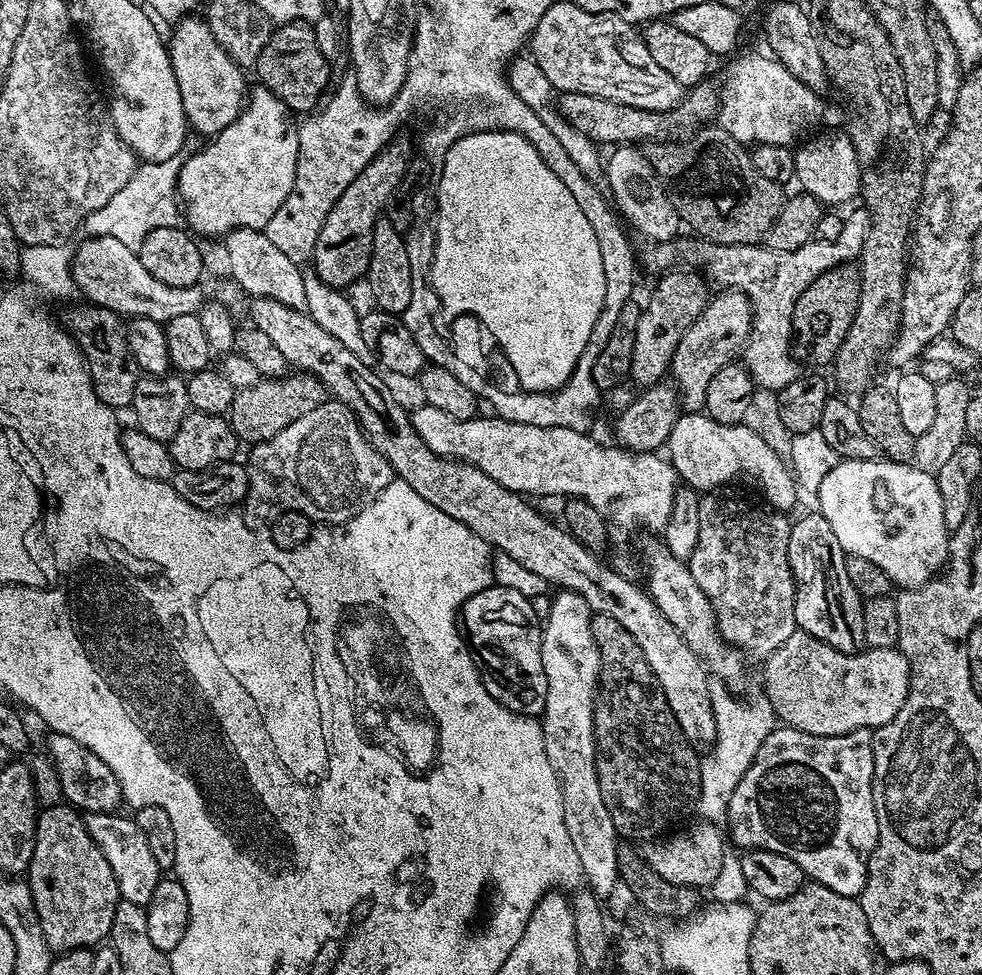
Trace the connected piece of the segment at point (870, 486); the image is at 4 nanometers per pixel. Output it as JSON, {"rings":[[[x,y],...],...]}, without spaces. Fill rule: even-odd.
{"rings":[[[845,460],[822,478],[818,493],[818,511],[830,522],[834,535],[848,556],[870,558],[874,566],[886,570],[893,585],[901,589],[921,588],[947,565],[950,531],[946,524],[942,494],[939,493],[937,477],[911,463],[898,464],[895,460]]]}

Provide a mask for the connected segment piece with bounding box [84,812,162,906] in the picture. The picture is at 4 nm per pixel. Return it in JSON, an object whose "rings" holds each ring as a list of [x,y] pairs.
{"rings":[[[89,812],[84,816],[84,825],[98,850],[106,854],[110,870],[114,870],[121,900],[146,906],[150,902],[150,894],[154,894],[154,886],[158,886],[162,878],[162,870],[158,862],[154,862],[154,854],[146,843],[146,834],[138,830],[135,819],[128,817],[127,820],[120,815],[116,812]]]}

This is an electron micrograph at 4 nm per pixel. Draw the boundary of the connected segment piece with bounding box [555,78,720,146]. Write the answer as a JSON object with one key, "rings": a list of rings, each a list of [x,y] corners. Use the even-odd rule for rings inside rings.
{"rings":[[[705,78],[701,84],[687,89],[675,106],[664,112],[642,110],[634,106],[626,106],[622,102],[614,102],[606,98],[598,98],[594,94],[578,94],[577,92],[559,93],[555,101],[555,109],[564,116],[570,126],[586,134],[586,138],[605,146],[640,146],[645,142],[667,144],[677,140],[687,140],[695,132],[699,132],[709,122],[717,119],[720,111],[720,89],[711,79]]]}

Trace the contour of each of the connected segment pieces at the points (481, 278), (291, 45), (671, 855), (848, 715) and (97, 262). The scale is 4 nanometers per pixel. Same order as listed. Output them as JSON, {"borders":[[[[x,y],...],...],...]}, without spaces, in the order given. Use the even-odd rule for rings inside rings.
{"borders":[[[[486,131],[470,133],[459,140],[456,140],[449,148],[449,152],[445,158],[444,168],[438,172],[438,191],[434,197],[434,213],[436,212],[437,220],[434,220],[435,227],[435,243],[430,253],[430,261],[432,260],[432,268],[430,264],[430,285],[440,300],[439,311],[443,315],[451,318],[453,316],[477,316],[481,322],[483,331],[489,337],[492,336],[500,343],[502,351],[508,355],[508,364],[512,367],[512,372],[516,375],[516,380],[521,389],[526,392],[554,392],[556,389],[563,387],[564,383],[570,378],[572,371],[578,366],[579,358],[586,349],[586,342],[590,342],[590,330],[594,330],[594,322],[598,322],[598,314],[602,310],[602,298],[606,298],[606,274],[602,274],[602,250],[598,250],[598,238],[594,238],[594,226],[590,226],[586,214],[582,214],[582,210],[578,206],[578,202],[574,202],[574,194],[570,194],[570,190],[566,190],[566,186],[562,186],[562,178],[558,178],[558,174],[554,174],[554,170],[550,170],[550,166],[546,166],[546,162],[542,162],[542,158],[538,154],[538,150],[534,150],[534,146],[530,146],[530,142],[517,132],[506,131]]],[[[296,21],[287,24],[289,28],[296,28],[292,32],[292,40],[284,36],[284,30],[279,25],[271,36],[270,42],[263,47],[254,74],[263,87],[271,90],[289,111],[306,112],[313,111],[323,99],[324,90],[330,82],[331,63],[327,58],[316,58],[320,52],[312,52],[312,38],[316,35],[315,27],[305,21]]],[[[699,823],[692,824],[689,828],[681,827],[679,830],[669,831],[655,840],[643,841],[638,848],[641,858],[659,876],[666,878],[666,882],[681,888],[707,889],[714,882],[714,878],[718,878],[718,870],[722,870],[722,862],[726,855],[726,836],[721,829],[721,833],[716,829],[719,827],[715,823]]],[[[799,630],[790,634],[790,638],[786,638],[786,642],[778,646],[778,650],[771,652],[763,664],[762,692],[772,703],[777,721],[781,725],[815,736],[844,736],[847,732],[859,728],[875,730],[882,727],[886,722],[890,722],[904,705],[908,698],[908,684],[912,680],[908,659],[903,656],[899,647],[868,648],[851,656],[834,650],[826,642]]],[[[94,236],[83,242],[85,244],[75,249],[72,258],[72,278],[77,289],[81,293],[84,291],[91,303],[109,308],[124,318],[141,316],[161,322],[201,311],[199,308],[204,304],[204,292],[200,284],[189,288],[171,288],[166,286],[166,282],[158,282],[158,278],[142,266],[139,255],[133,249],[122,246],[118,238]]]]}

